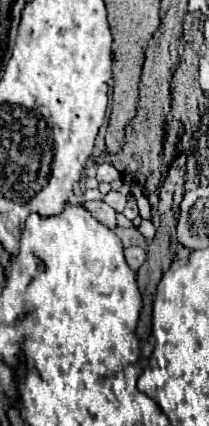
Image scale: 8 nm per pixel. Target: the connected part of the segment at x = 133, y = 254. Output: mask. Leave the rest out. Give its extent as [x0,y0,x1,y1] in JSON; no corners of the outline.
[125,247,147,271]

